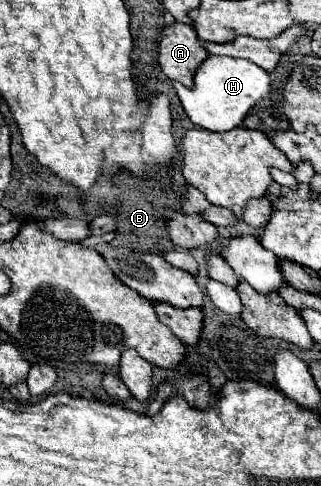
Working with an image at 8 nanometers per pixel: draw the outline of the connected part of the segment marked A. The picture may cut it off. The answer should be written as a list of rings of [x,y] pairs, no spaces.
[[[174,23],[162,29],[158,63],[166,77],[180,81],[186,87],[194,85],[194,73],[208,57],[194,27]]]

